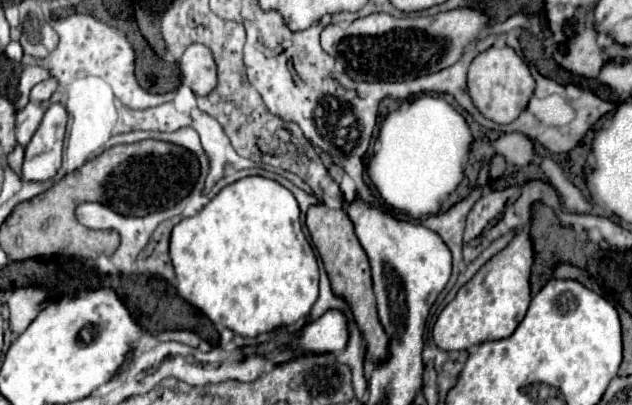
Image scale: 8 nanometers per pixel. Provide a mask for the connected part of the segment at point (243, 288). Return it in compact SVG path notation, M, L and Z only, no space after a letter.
M248 176L222 188L196 216L174 226L170 258L178 278L178 294L200 308L218 331L234 330L244 338L258 338L278 326L292 326L310 314L318 298L318 262L300 224L300 208L282 184Z

